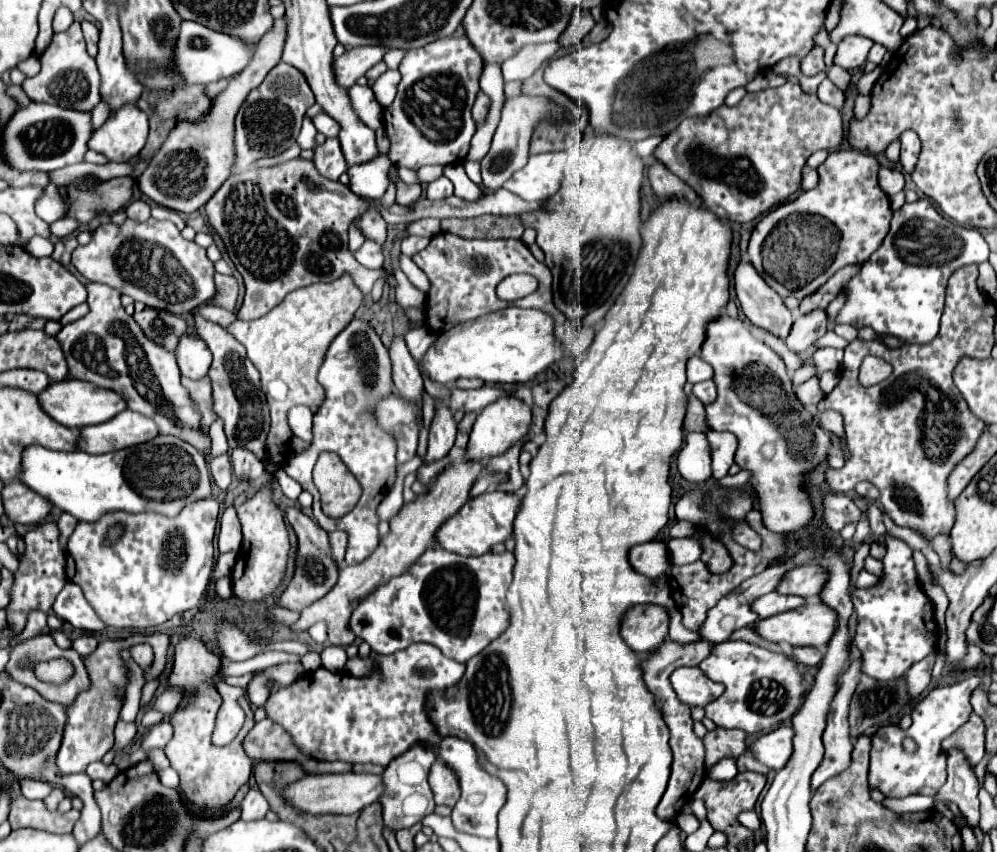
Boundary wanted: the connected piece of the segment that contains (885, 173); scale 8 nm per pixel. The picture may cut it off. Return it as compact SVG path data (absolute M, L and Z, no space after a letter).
M889 166L881 168L879 170L879 186L885 190L887 196L893 196L893 194L901 192L905 186L903 174L897 168L889 168Z

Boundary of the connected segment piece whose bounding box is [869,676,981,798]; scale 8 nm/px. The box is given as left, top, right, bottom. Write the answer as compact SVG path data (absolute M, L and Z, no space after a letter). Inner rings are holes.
M969 676L967 680L931 690L911 712L913 724L907 730L899 726L883 726L873 736L871 748L871 768L869 768L869 786L879 788L889 798L903 798L915 794L919 788L929 786L939 790L947 782L947 754L941 750L941 740L951 736L959 726L965 724L967 716L973 712L969 698L971 692L981 684L979 676ZM911 738L917 744L915 752L905 752L903 740Z

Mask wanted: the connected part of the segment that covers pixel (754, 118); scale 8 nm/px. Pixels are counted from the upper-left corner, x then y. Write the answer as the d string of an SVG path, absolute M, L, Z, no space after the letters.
M787 82L785 86L773 90L763 90L763 92L757 92L757 94L745 94L743 100L737 104L737 106L719 106L715 112L707 114L707 116L699 116L699 118L687 118L683 120L683 124L679 124L679 128L675 128L675 132L671 132L655 150L655 158L659 162L663 162L675 176L679 176L685 184L689 184L697 196L703 200L703 206L709 208L711 212L715 212L721 220L727 220L727 222L753 222L755 218L759 218L761 214L765 214L769 208L773 206L779 206L783 202L787 202L789 198L793 198L799 190L801 190L801 178L803 178L803 166L807 162L807 158L817 152L817 150L835 150L841 146L841 140L843 140L843 122L841 122L841 112L833 106L827 106L823 102L819 102L819 98L815 94L805 94L799 84L795 82Z

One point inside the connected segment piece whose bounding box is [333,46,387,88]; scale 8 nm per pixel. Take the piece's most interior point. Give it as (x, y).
(355, 62)

